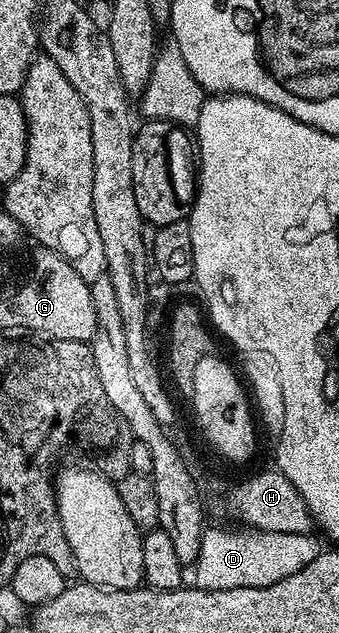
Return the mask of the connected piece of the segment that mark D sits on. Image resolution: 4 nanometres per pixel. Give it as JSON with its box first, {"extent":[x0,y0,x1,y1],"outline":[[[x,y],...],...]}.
{"extent":[193,528,321,591],"outline":[[[204,528],[201,551],[193,566],[194,588],[225,591],[233,587],[269,587],[309,567],[309,563],[313,563],[321,551],[320,538],[315,538],[315,535],[267,530],[247,532],[251,533],[238,533],[235,529]]]}

